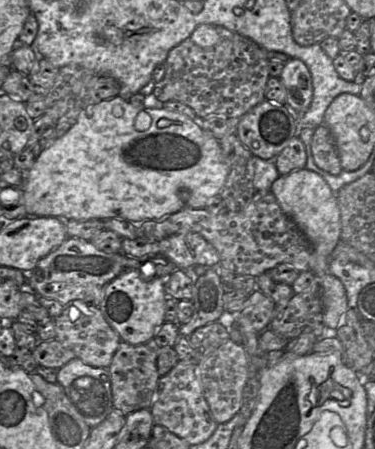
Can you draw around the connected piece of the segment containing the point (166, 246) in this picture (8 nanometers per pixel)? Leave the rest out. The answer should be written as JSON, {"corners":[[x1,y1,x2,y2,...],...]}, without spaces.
{"corners":[[196,232,176,234,159,241,159,253,180,269,214,266,220,261,215,247]]}

